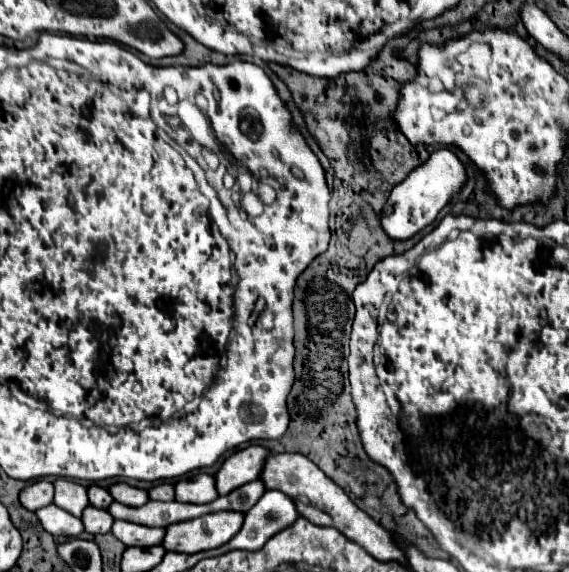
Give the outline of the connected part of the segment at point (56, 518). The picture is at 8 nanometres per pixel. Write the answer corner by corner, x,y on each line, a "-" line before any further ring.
47,505
39,511
35,511
35,515
39,517
43,529
47,533
51,533
53,537
77,537
79,533
83,533
83,523
81,519
73,517
71,513
59,509
57,505

